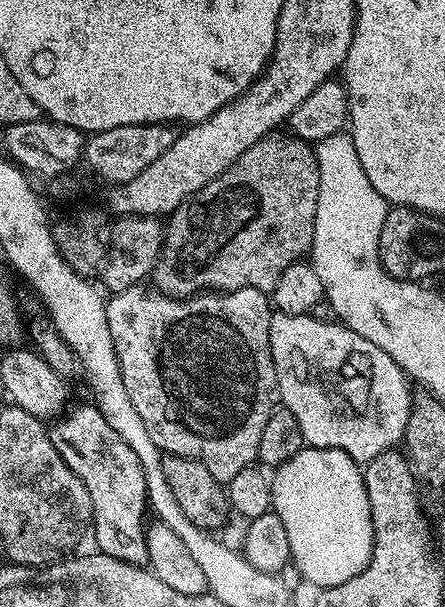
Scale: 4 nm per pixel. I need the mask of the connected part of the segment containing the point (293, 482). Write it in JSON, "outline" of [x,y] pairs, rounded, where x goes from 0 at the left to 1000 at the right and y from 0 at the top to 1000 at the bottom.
{"outline":[[[681,736],[658,755],[618,771],[609,781],[611,837],[643,868],[652,888],[656,926],[679,941],[681,956],[710,964],[712,972],[739,970],[796,954],[831,928],[836,904],[845,900],[831,822],[822,812],[811,761],[787,756],[766,740],[703,740]]]}

